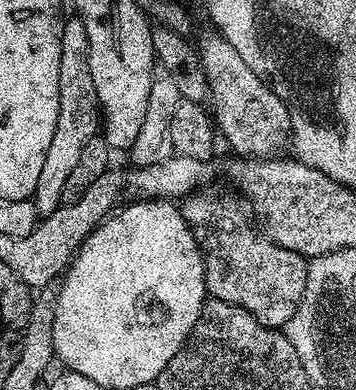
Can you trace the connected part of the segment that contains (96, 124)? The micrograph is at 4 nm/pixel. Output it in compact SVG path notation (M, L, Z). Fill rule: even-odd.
M79 18L71 19L65 19L60 30L62 54L58 58L58 126L54 126L54 139L46 149L46 162L42 162L38 186L30 197L41 217L49 216L55 208L61 207L62 186L66 186L66 178L73 172L82 154L82 146L97 139L102 128L100 99L98 90L94 90L94 77L90 74L90 42L86 42L86 26L82 26Z

